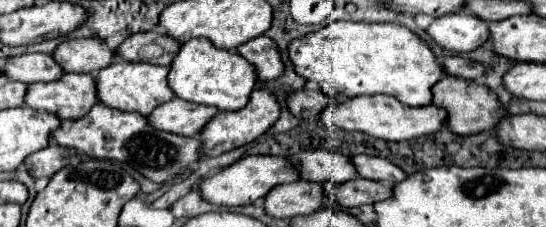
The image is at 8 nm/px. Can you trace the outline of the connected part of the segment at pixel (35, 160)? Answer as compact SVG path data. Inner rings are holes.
M50 144L48 148L38 150L38 152L34 152L34 156L26 158L24 166L30 172L30 176L34 176L34 178L52 178L68 162L70 162L68 150L58 144Z

